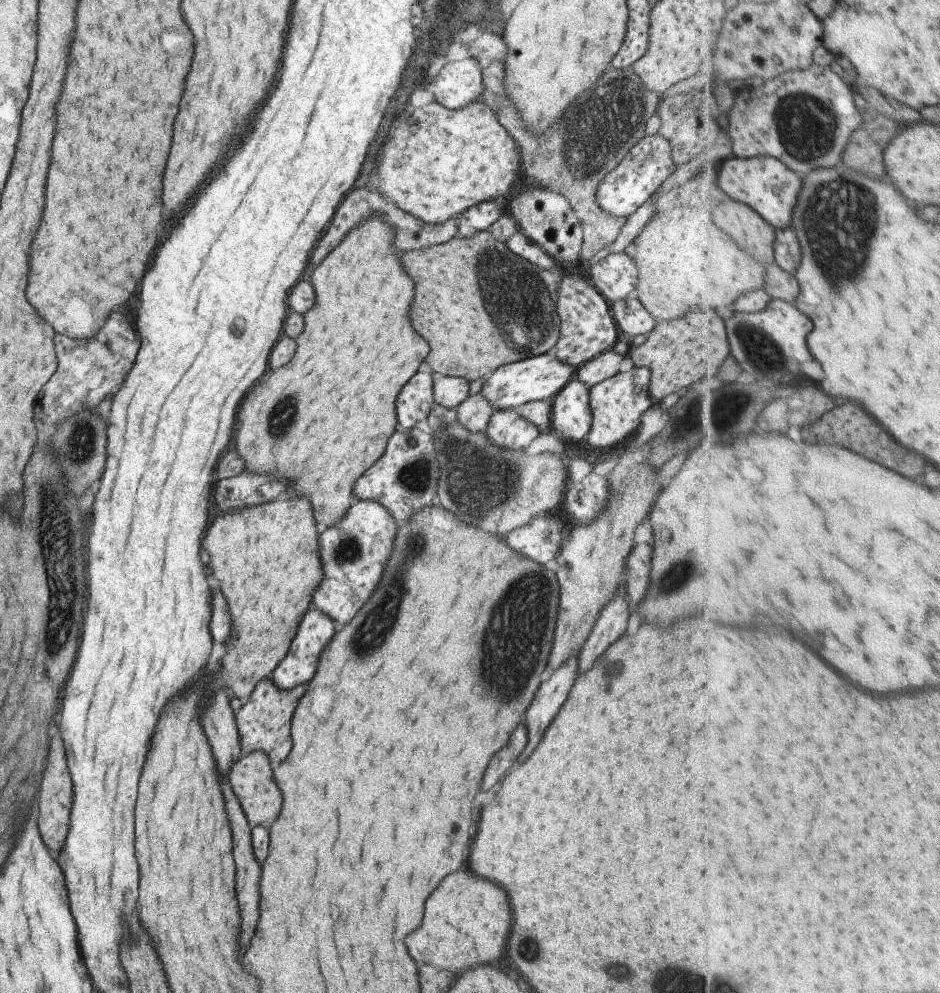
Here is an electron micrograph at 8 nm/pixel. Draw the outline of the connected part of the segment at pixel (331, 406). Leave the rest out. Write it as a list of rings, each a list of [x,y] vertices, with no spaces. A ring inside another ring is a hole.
[[[369,216],[367,220],[359,222],[359,226],[351,228],[345,234],[345,238],[337,244],[337,248],[333,248],[331,254],[311,272],[311,288],[315,290],[315,304],[313,304],[313,308],[307,314],[303,314],[303,332],[295,338],[297,348],[295,348],[293,358],[285,366],[281,366],[279,370],[265,374],[251,388],[251,392],[247,392],[247,398],[243,398],[243,404],[239,406],[239,412],[237,412],[235,448],[237,448],[237,454],[245,460],[243,472],[249,472],[249,474],[257,472],[259,476],[263,472],[265,474],[273,472],[276,477],[289,480],[289,486],[285,488],[285,493],[291,493],[295,498],[307,498],[309,500],[311,510],[313,510],[313,518],[315,518],[315,530],[319,534],[327,530],[329,526],[333,526],[339,518],[343,518],[343,514],[347,512],[347,509],[355,501],[355,497],[352,494],[355,481],[376,460],[379,460],[386,448],[388,438],[394,433],[395,424],[397,424],[396,396],[399,394],[401,386],[417,372],[419,364],[425,360],[428,354],[427,342],[419,334],[415,334],[415,330],[409,324],[409,308],[411,308],[411,300],[413,300],[413,280],[405,274],[405,270],[401,268],[397,256],[391,250],[393,238],[395,238],[395,228],[391,228],[391,224],[387,224],[387,221],[383,222],[381,216]]]

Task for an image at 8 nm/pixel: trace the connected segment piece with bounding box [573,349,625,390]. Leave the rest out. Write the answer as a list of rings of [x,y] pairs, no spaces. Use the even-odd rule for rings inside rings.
[[[607,349],[576,367],[573,378],[584,384],[585,388],[589,390],[595,384],[618,373],[619,364],[624,356]]]

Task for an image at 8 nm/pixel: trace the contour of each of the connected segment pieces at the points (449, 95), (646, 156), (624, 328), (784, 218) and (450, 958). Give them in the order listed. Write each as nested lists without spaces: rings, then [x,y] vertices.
[[[471,58],[444,62],[443,68],[433,73],[431,80],[427,80],[427,74],[422,78],[425,84],[420,88],[429,91],[437,104],[448,109],[463,108],[477,101],[483,90],[481,66]]]
[[[644,135],[636,142],[625,156],[616,164],[613,170],[609,170],[597,186],[595,186],[595,202],[601,212],[611,216],[627,218],[633,214],[647,198],[656,192],[656,188],[677,168],[677,164],[671,158],[671,148],[667,139],[661,135]]]
[[[634,295],[609,304],[609,308],[615,320],[617,333],[633,337],[637,334],[649,334],[656,325],[654,318],[647,313]]]
[[[726,154],[720,165],[719,188],[716,196],[723,196],[741,204],[755,208],[776,231],[791,228],[793,212],[799,204],[799,194],[803,190],[803,177],[793,172],[782,160],[769,155],[745,159]]]
[[[465,870],[449,874],[439,882],[439,888],[427,898],[423,922],[407,934],[405,950],[415,964],[431,964],[443,970],[461,972],[473,964],[497,960],[505,946],[509,928],[507,896],[487,880],[479,880]]]

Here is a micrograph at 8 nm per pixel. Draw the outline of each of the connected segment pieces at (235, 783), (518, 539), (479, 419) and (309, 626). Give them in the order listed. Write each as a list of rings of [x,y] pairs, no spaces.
[[[251,752],[251,754],[241,755],[241,760],[235,762],[235,766],[229,770],[229,784],[233,794],[237,796],[241,810],[249,822],[249,826],[269,826],[271,822],[275,822],[277,814],[279,814],[279,806],[281,806],[281,792],[277,790],[271,770],[269,770],[269,762],[267,756],[263,752]]]
[[[549,516],[532,517],[527,524],[519,525],[519,529],[512,529],[507,533],[505,542],[513,552],[537,562],[547,564],[555,558],[557,548],[561,546],[561,539],[565,534],[559,518]]]
[[[481,392],[469,395],[456,409],[457,424],[461,424],[467,432],[481,432],[487,426],[494,410],[489,402],[481,396]]]
[[[310,606],[296,628],[295,636],[291,639],[287,654],[283,656],[283,660],[275,666],[269,676],[274,685],[286,691],[289,688],[293,688],[295,684],[309,682],[313,678],[313,672],[315,672],[315,666],[317,666],[317,656],[323,650],[325,640],[329,642],[331,636],[333,636],[333,624],[331,624],[331,620],[326,618],[323,612],[319,612],[315,607]]]

